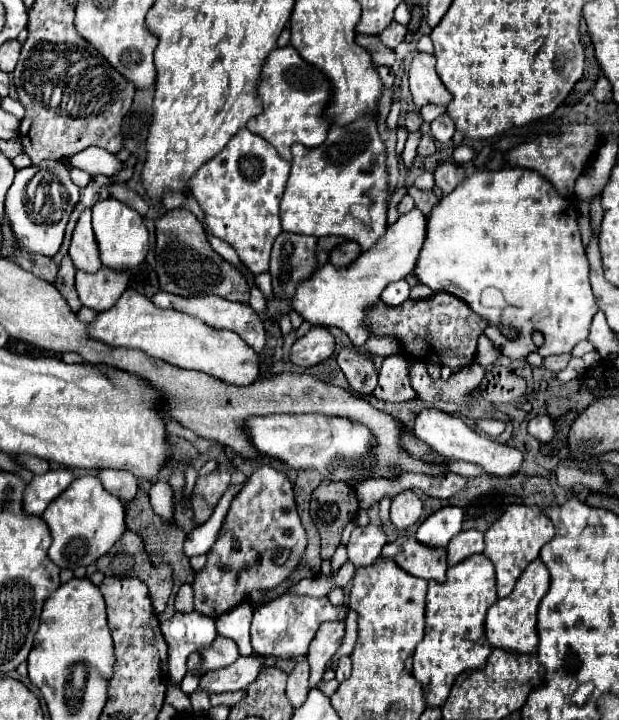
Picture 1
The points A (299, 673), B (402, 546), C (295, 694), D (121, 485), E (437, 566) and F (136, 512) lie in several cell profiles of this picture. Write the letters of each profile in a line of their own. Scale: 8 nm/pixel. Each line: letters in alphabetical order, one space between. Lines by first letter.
A C
B E
D
F

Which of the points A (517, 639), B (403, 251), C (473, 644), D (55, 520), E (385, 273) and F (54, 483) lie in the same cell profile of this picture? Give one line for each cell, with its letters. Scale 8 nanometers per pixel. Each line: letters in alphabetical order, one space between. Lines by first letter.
A
B E
C
D
F

